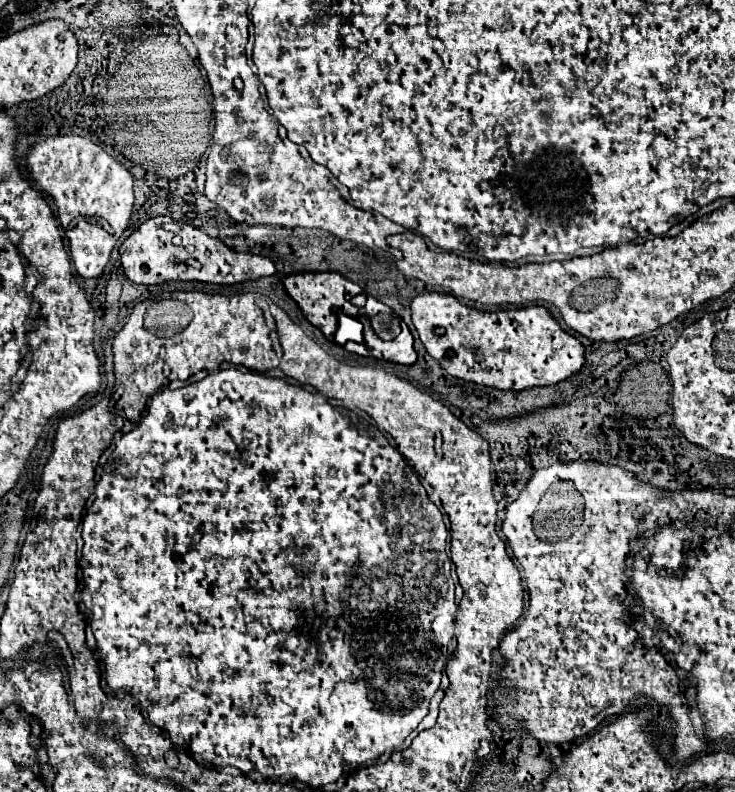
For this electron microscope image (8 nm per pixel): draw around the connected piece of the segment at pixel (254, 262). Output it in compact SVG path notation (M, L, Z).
M153 217L139 225L119 247L119 259L125 275L133 283L143 285L159 285L165 281L205 281L217 285L233 285L249 279L259 279L275 273L275 265L271 259L251 253L231 251L219 239L205 235L203 231L177 223L171 217Z

